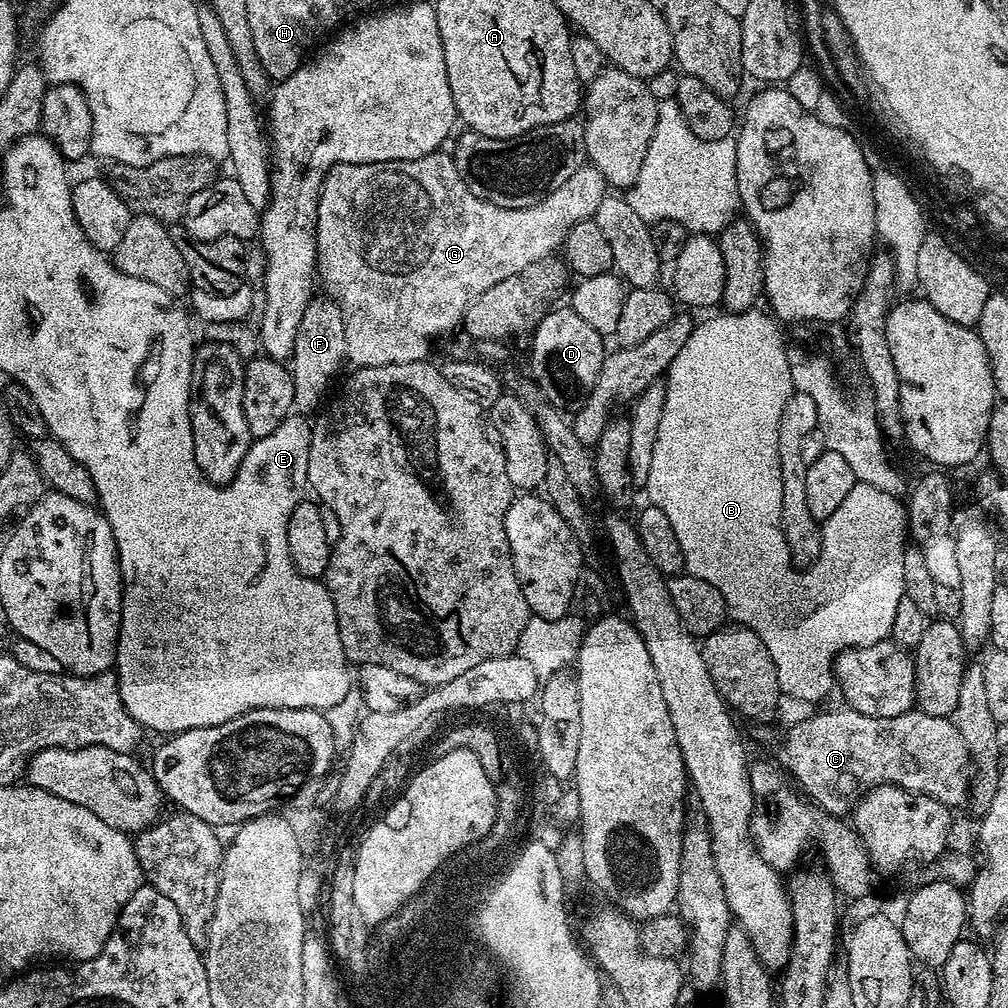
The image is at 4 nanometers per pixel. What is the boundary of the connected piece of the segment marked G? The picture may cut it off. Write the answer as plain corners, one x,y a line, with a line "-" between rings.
437,150
428,156
413,160
391,160
390,162
374,162
373,164
336,164
328,171
320,187
318,210
316,211
316,262
318,276
328,289
327,295
340,305
345,322
345,357
347,363
356,368
373,368
374,366
390,366
402,362
423,360
432,348
432,339
435,336
444,336
455,328
461,327
464,311
490,286
498,286
510,274
518,274
530,262
541,260
543,256
551,256
561,247
568,232
583,220
593,219
599,203
606,195
604,175
598,169
585,166
574,170
558,190
546,194
542,202
534,202
534,206
525,208
503,208
494,206
494,202
486,202
478,198
478,194
470,194
470,190
462,182
458,170
454,166
451,155
447,151

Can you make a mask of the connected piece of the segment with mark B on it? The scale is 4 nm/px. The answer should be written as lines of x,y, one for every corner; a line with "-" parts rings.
749,310
747,312
733,312
731,314
723,314
724,316
712,316
709,320
704,320
695,325
690,334
690,338
686,338
686,346
682,346
682,350
678,350
678,358
674,358
674,362
667,370
666,383
666,402
662,406
662,422
658,422
658,438
654,442
654,462
650,462
650,474
648,475
648,483
646,491
651,503
658,510
662,510
662,514
666,514
666,518
670,518
670,526
674,526
674,535
678,537
678,546
682,546
682,558
684,559
684,572
694,578
702,578
702,582
710,582
710,586
714,586
714,590
718,590
722,594
722,598
726,602
731,619
735,623
743,624
744,627
754,630
754,634
758,634
758,638
762,638
762,646
766,646
766,650
770,650
770,658
774,658
774,670
778,674
778,686
781,693
785,697
793,696
796,700
824,700
837,687
836,673
834,665
836,655
844,652
847,648
869,648
875,644
885,643
892,635
892,627
894,626
894,614
898,610
898,602
904,597
904,583
902,582
902,566
904,565
904,550
906,547
906,508
897,497
890,494
882,494
882,490
874,490
874,486
866,486
857,482
854,490
850,490
850,494
846,494
846,499
842,501
842,506
838,506
838,510
834,510
834,514
830,514
830,518
823,521
822,535
820,537
820,555
811,561
812,568
808,568
805,572
799,572
792,563
794,557
792,551
788,548
788,543
784,537
782,530
782,474
780,473
780,463
778,462
778,422
782,418
782,410
786,406
786,402
792,397
793,387
790,378
790,366
788,365
788,348
784,340
780,337
781,325
767,311

